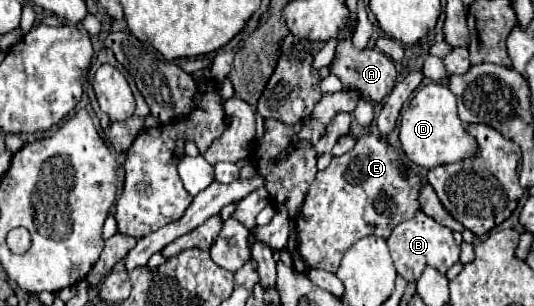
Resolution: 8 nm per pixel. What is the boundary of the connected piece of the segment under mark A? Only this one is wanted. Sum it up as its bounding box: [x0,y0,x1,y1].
[330,40,396,102]

